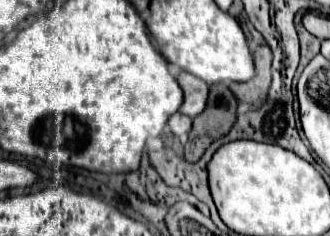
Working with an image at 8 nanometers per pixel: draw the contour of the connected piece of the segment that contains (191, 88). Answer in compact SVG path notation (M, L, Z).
M179 72L177 78L179 78L179 84L181 84L183 94L185 94L185 100L179 108L179 112L189 116L189 118L195 118L207 106L209 86L203 80L199 80L199 78L195 78L193 74L187 74L187 72Z

